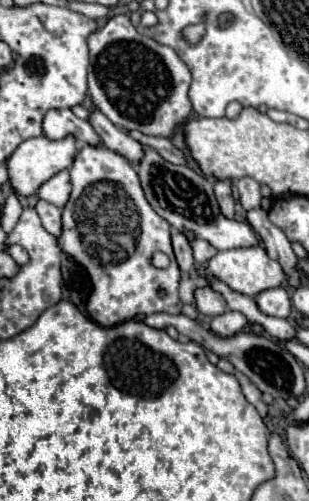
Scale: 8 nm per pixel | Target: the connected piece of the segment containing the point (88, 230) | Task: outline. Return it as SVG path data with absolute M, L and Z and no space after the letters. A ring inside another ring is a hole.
M84 145L70 169L72 193L62 213L62 235L60 247L72 259L82 263L82 257L88 255L100 265L106 265L112 273L112 279L120 279L124 287L132 289L132 283L138 285L138 295L142 297L144 285L152 285L152 303L148 311L136 311L136 315L150 313L170 313L178 315L182 301L178 299L178 281L180 269L172 253L170 225L150 209L146 201L136 169L122 155L106 149L104 145ZM154 251L164 251L170 255L168 269L152 267L150 259ZM160 289L166 291L166 297L160 297Z

